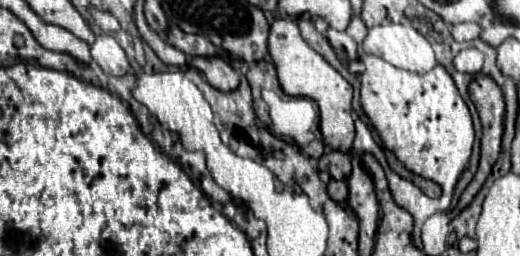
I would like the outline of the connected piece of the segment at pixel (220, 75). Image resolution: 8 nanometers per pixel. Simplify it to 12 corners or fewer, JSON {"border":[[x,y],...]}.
{"border":[[194,56],[188,64],[206,72],[222,92],[238,88],[238,72],[221,57]]}

